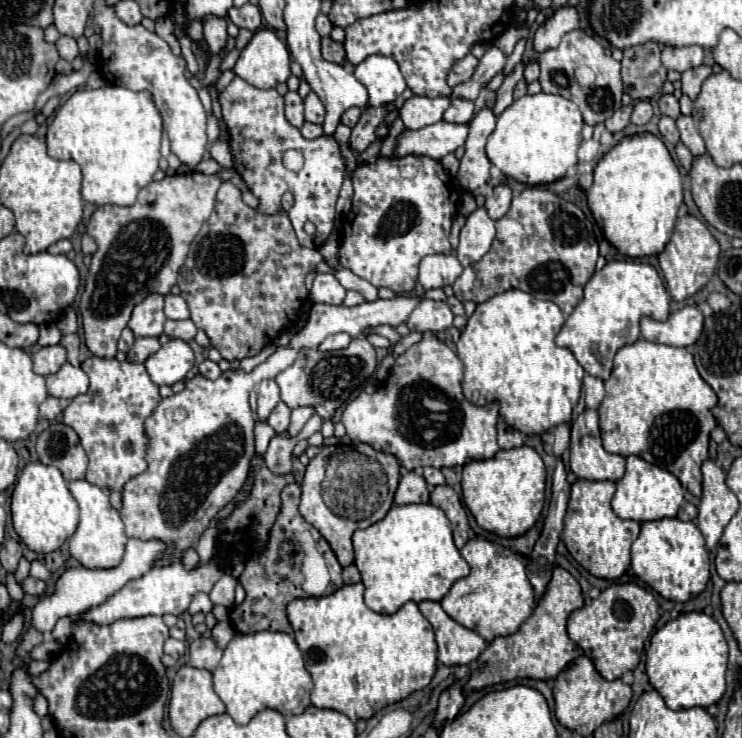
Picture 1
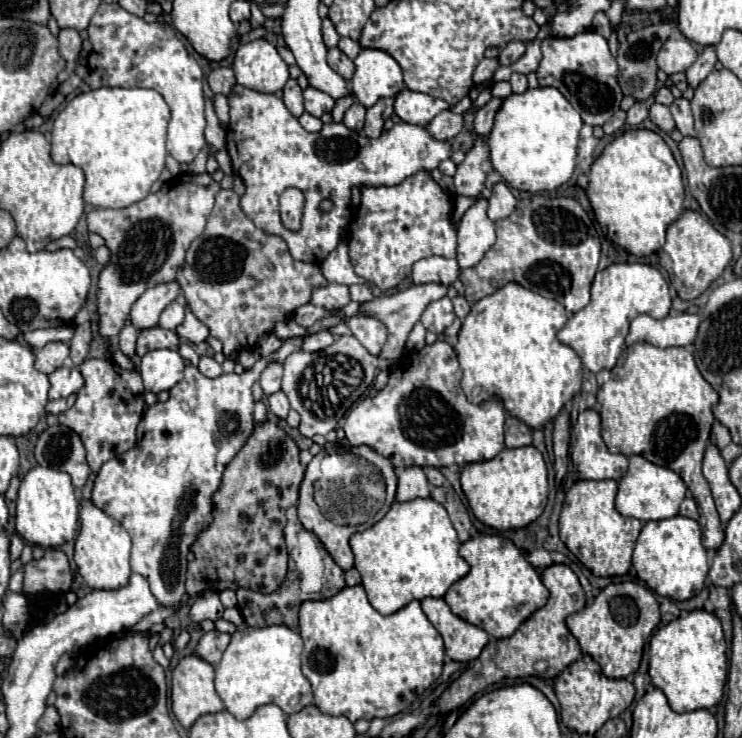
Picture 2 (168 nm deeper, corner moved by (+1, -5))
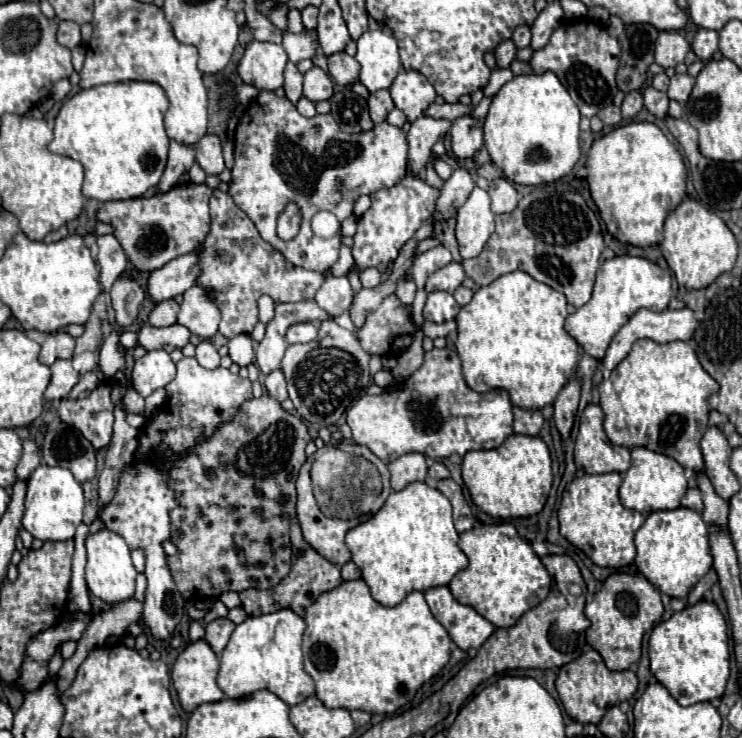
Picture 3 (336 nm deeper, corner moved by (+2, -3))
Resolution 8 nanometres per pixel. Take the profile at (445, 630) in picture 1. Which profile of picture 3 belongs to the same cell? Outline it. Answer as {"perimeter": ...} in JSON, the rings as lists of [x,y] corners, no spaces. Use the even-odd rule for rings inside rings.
{"perimeter":[[[434,587],[424,593],[434,619],[448,631],[450,639],[462,649],[478,649],[494,631],[494,625],[480,617],[472,607],[460,605],[448,587]]]}

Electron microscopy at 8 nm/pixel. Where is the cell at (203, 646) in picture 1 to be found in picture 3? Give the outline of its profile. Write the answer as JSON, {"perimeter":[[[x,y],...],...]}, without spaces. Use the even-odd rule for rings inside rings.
{"perimeter":[[[216,619],[216,621],[212,621],[212,623],[206,625],[206,637],[204,637],[204,641],[212,647],[212,651],[216,655],[220,655],[224,651],[226,643],[228,643],[232,631],[234,631],[234,627],[236,625],[232,621],[228,621],[228,619]]]}

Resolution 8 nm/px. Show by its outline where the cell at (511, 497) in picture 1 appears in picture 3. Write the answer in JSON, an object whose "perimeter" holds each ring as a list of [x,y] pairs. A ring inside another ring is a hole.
{"perimeter":[[[510,435],[498,449],[470,451],[462,461],[462,479],[476,507],[496,519],[538,515],[552,487],[552,459],[540,437]]]}

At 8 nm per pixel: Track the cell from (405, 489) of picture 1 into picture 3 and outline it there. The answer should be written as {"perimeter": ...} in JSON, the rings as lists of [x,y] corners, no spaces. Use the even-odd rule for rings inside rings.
{"perimeter":[[[420,453],[402,455],[396,461],[388,463],[388,469],[392,473],[392,489],[400,491],[408,487],[412,481],[424,481],[426,479],[426,457]]]}

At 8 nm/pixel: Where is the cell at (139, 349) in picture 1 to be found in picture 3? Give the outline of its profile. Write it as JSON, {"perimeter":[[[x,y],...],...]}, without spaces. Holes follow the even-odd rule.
{"perimeter":[[[144,325],[138,331],[138,343],[146,349],[164,349],[168,353],[172,353],[174,349],[182,349],[184,345],[188,345],[190,339],[190,331],[182,325],[170,325],[170,327],[152,327],[152,325]]]}

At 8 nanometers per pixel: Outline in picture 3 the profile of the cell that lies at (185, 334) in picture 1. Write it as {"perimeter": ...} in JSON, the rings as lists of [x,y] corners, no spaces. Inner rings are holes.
{"perimeter":[[[194,285],[184,293],[184,301],[178,313],[178,323],[184,325],[190,333],[198,335],[200,339],[210,339],[218,331],[220,311],[206,295],[206,291]]]}

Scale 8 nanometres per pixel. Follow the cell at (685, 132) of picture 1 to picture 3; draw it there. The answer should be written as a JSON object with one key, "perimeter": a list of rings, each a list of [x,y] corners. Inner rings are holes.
{"perimeter":[[[674,75],[672,79],[670,79],[670,87],[668,87],[668,97],[670,99],[674,99],[674,101],[678,101],[680,105],[684,105],[686,101],[688,101],[688,97],[690,97],[690,93],[692,93],[692,87],[694,87],[694,77],[690,77],[690,75]]]}

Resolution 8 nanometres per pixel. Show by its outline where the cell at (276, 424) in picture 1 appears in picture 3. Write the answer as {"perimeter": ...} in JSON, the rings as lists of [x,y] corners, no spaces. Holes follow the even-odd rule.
{"perimeter":[[[274,371],[274,373],[270,373],[270,375],[264,379],[264,387],[266,387],[268,395],[276,397],[276,401],[280,401],[280,403],[284,403],[284,401],[288,399],[286,381],[284,381],[282,371]]]}

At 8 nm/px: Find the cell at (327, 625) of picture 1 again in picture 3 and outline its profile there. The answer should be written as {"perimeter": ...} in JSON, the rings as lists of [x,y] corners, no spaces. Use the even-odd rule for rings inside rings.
{"perimeter":[[[364,579],[344,581],[340,587],[322,593],[304,615],[304,669],[316,683],[316,697],[328,709],[360,709],[366,713],[392,715],[410,703],[416,691],[430,681],[450,659],[450,637],[446,629],[432,617],[424,595],[412,591],[400,605],[382,607],[372,599]]]}

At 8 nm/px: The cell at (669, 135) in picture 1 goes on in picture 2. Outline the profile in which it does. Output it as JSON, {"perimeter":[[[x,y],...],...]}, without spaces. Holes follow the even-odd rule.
{"perimeter":[[[653,103],[649,107],[649,119],[659,125],[665,133],[671,133],[675,129],[675,123],[673,123],[673,117],[671,117],[671,111],[667,105],[661,105],[661,103]]]}

